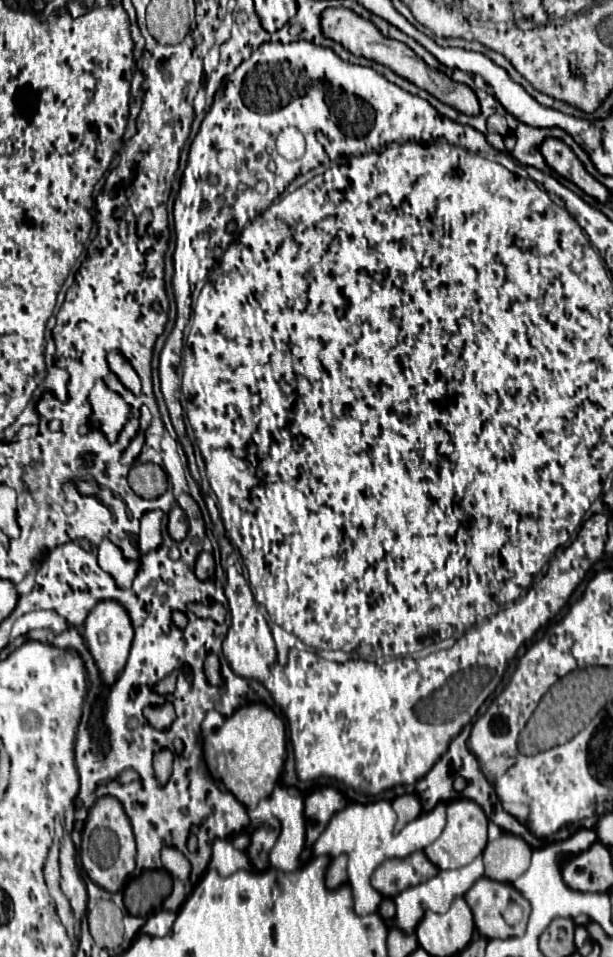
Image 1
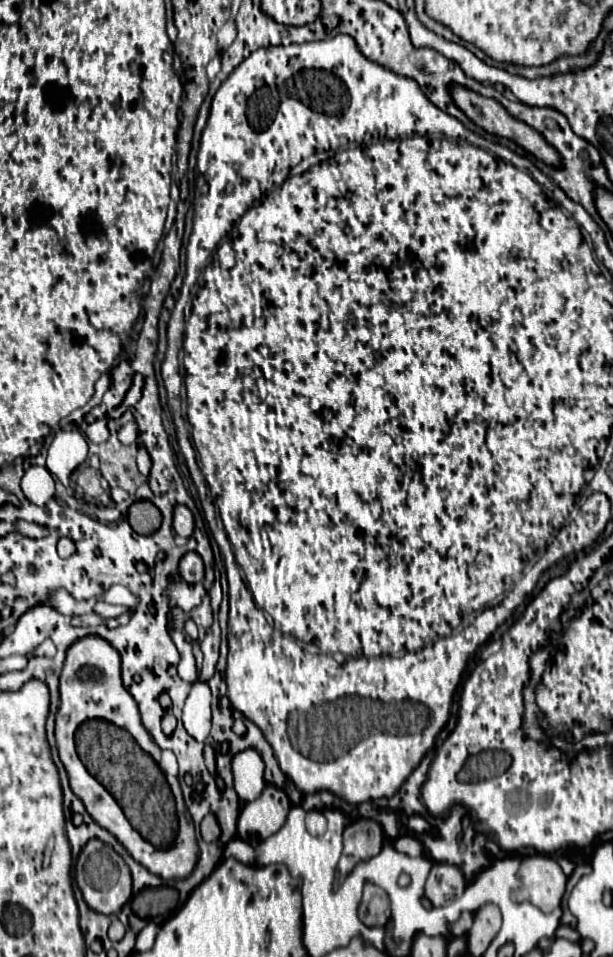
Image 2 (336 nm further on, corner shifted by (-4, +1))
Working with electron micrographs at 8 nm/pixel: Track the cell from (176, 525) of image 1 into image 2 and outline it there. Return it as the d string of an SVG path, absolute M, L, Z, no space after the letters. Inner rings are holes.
M176 505L172 513L172 529L180 537L190 537L194 531L194 517L186 505Z

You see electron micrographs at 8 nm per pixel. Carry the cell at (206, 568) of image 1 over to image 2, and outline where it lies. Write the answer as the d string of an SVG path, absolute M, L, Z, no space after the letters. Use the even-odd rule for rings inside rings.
M194 551L186 553L182 559L180 559L180 565L178 565L178 573L180 577L188 583L188 585L196 585L204 579L204 563L202 563L202 557Z

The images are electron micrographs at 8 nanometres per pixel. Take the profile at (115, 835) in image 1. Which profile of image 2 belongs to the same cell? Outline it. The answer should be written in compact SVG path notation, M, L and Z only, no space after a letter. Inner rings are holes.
M92 839L80 853L74 865L74 879L76 885L82 891L84 901L90 909L102 915L118 915L124 903L132 897L132 875L122 857L110 849L106 843L100 843L98 839Z

